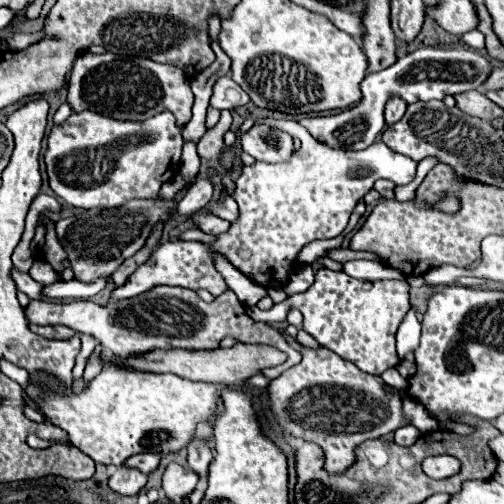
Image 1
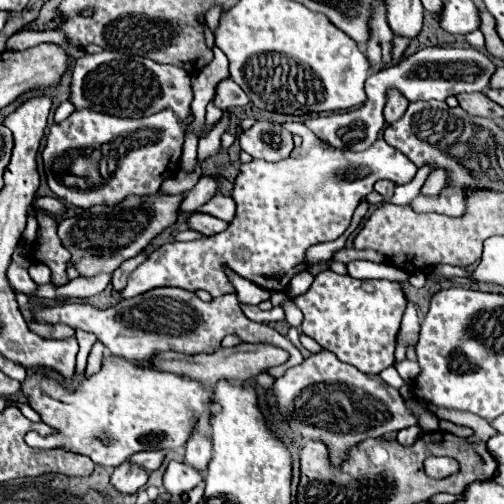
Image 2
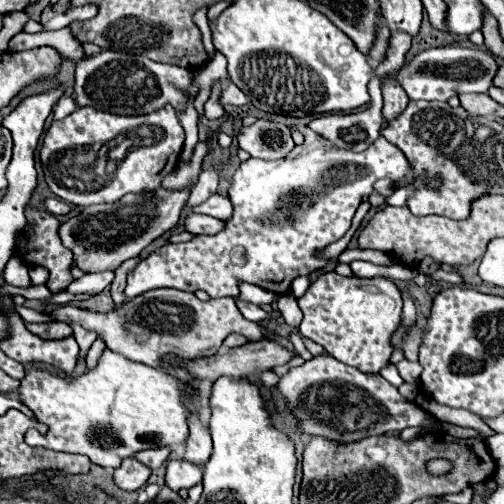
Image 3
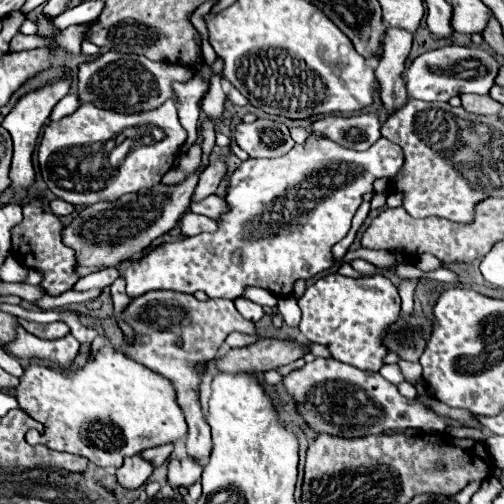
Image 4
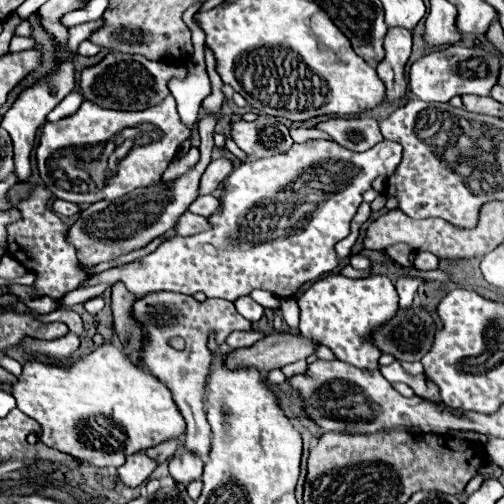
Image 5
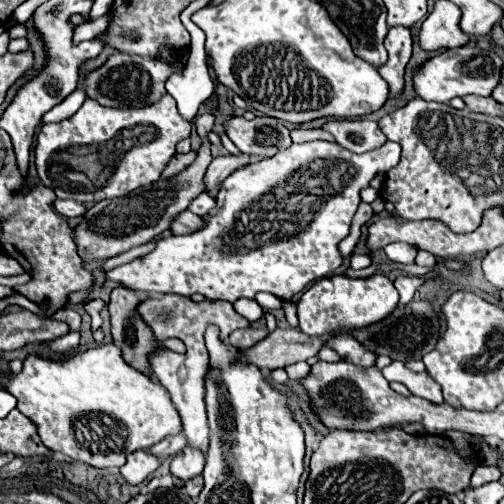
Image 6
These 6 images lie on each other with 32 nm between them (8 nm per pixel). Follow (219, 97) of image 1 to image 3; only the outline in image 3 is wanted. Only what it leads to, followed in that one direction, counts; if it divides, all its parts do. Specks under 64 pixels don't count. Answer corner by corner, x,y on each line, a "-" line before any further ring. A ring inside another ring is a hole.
228,84
226,90
222,90
222,104
234,104
234,106
244,106
248,103
248,98
242,94
242,90
234,84

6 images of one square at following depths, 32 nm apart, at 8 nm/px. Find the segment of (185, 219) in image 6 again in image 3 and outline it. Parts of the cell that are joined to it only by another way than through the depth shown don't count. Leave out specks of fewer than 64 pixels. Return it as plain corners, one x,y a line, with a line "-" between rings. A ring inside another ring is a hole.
188,212
186,220
184,220
184,230
190,234
216,234
216,232
220,232
222,224
224,224
222,220

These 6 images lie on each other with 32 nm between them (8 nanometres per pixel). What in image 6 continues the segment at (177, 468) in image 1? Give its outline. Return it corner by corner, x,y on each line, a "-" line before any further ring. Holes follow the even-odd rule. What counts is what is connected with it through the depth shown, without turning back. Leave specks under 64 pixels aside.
186,446
182,452
178,452
170,464
170,470
174,476
178,476
180,480
190,480
198,474
202,474
204,470
204,452
192,446

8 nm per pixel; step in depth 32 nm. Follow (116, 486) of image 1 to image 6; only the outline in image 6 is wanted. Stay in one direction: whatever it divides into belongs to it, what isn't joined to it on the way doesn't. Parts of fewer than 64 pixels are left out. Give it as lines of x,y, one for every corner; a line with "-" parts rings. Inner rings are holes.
136,450
136,452
128,454
128,462
120,468
120,474
126,478
128,484
140,484
158,466
160,466
160,460
150,450

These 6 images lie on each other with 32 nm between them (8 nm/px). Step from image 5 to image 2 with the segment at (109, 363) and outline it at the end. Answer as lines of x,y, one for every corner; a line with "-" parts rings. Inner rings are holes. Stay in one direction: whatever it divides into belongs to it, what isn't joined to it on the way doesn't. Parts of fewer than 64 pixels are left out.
108,352
104,354
100,370
88,378
84,376
76,388
68,388
66,384
42,374
28,374
20,392
24,394
28,406
38,412
40,420
56,430
54,434
46,436
50,448
78,452
88,456
94,464
112,468
120,466
126,458
142,450
174,450
178,446
184,446
200,414
204,410
210,410
212,406
212,388
204,388
200,382
190,378
140,366

